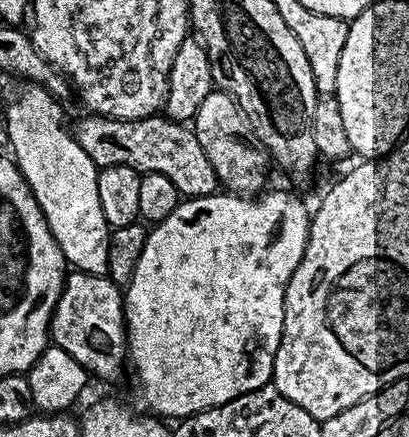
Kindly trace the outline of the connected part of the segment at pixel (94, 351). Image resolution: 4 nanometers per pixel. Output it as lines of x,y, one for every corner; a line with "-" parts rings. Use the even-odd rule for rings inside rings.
74,269
65,278
59,300
49,321
52,345
75,358
95,379
117,378
127,366
127,331
125,328
125,300
122,287
108,275
87,273

